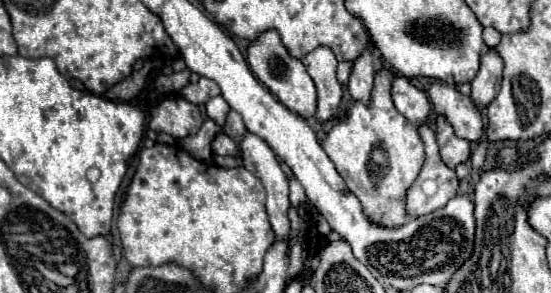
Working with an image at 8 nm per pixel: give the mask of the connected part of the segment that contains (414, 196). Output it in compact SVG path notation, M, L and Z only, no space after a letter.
M421 123L417 127L419 137L425 145L427 161L417 177L417 181L407 191L407 213L409 217L429 215L435 209L447 205L459 193L459 179L453 169L445 163L439 163L439 147L435 141L435 131L429 123Z

